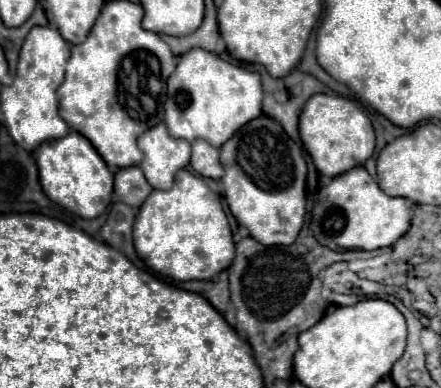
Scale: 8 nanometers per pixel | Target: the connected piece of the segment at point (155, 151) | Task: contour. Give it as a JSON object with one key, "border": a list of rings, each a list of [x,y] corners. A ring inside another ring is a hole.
{"border":[[[165,123],[151,127],[137,139],[139,149],[143,151],[141,169],[145,171],[145,179],[153,189],[171,189],[173,177],[179,169],[187,167],[191,145],[185,139],[173,139],[167,133]]]}

